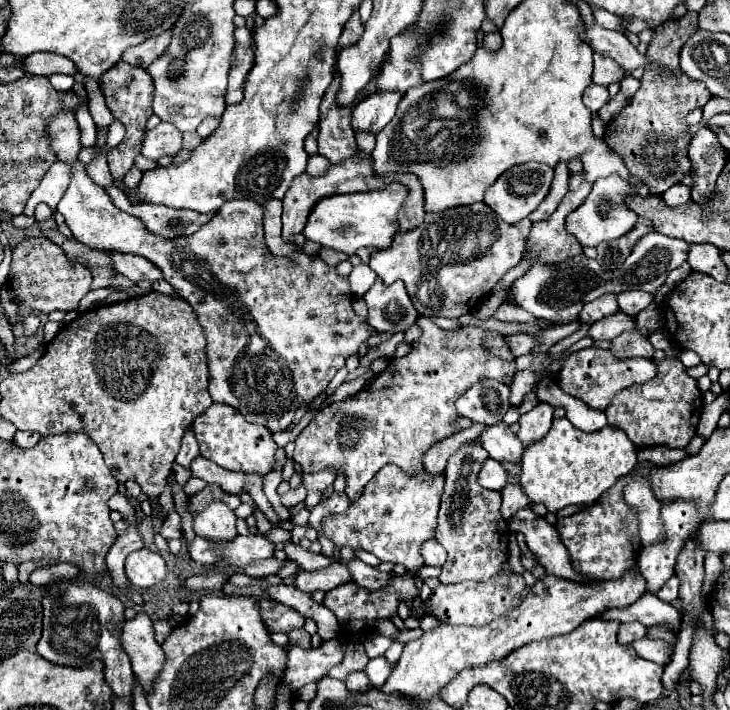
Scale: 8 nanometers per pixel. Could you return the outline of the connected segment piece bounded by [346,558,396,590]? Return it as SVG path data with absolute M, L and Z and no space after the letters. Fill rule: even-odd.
M354 558L352 562L348 562L346 566L352 572L352 580L358 586L366 588L366 590L382 590L382 588L386 588L396 578L394 572L380 572L378 568L372 568L372 566L364 564L358 558Z

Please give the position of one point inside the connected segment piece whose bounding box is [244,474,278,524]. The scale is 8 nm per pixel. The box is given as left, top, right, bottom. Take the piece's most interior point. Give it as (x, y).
(253, 486)

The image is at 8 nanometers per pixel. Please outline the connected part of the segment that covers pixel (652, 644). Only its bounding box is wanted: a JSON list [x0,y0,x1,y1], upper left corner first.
[632,638,670,666]

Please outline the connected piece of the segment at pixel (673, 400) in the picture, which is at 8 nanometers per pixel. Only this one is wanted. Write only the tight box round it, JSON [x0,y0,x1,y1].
[606,356,702,448]

